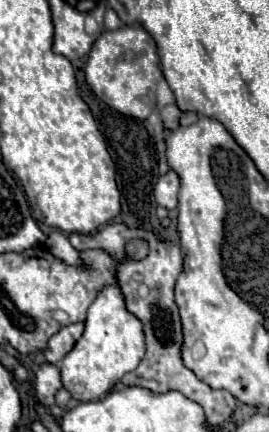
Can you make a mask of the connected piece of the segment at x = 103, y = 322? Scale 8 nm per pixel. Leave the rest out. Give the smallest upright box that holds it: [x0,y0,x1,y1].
[61,286,145,400]

